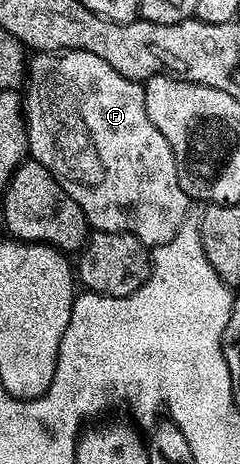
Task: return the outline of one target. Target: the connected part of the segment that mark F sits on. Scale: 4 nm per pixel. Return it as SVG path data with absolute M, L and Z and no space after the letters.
M58 49L56 53L36 52L32 57L35 58L32 61L30 58L25 69L27 93L25 92L23 102L23 111L27 118L27 152L30 160L41 163L55 176L59 186L69 195L69 199L73 199L73 203L77 203L77 207L81 207L88 226L92 230L100 233L128 233L136 237L142 245L148 247L169 243L169 239L173 239L173 235L177 235L181 223L189 216L189 209L187 209L189 199L177 179L177 163L173 159L173 151L169 147L169 143L165 143L165 135L161 135L161 131L157 131L157 127L153 127L153 119L149 119L149 115L145 111L143 85L113 71L113 67L109 67L109 63L105 63L105 59L100 59L99 56L93 55L89 51Z

